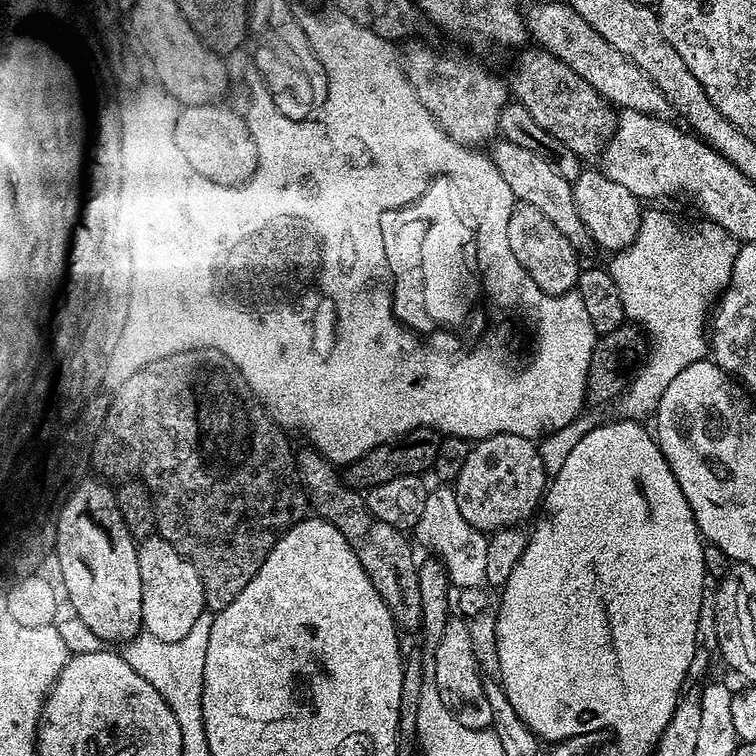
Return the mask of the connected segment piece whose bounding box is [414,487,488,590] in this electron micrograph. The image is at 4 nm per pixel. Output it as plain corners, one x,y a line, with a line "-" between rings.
434,488
429,491
426,498
425,509
422,512
422,518
416,524
414,535
417,540
431,552
444,565
449,581
457,588
483,587
486,578
488,536
478,531
476,527
470,526
466,518
462,517
458,509
455,491
451,488

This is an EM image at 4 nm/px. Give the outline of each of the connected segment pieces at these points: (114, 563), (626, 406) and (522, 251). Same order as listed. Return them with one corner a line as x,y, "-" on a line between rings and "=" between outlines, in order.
99,479
88,480
85,484
77,483
71,489
72,497
64,504
60,516
55,517
54,560
60,563
60,572
64,575
62,592
72,603
75,619
86,622
90,630
105,645
112,646
115,640
131,642
141,635
144,627
142,606
142,570
138,564
136,549
138,541
130,534
126,522
120,513
120,501
117,493
107,488
107,483
=
645,211
634,242
629,248
624,248
611,257
610,271
622,298
624,315
642,329
651,344
648,359
644,361
640,373
622,393
619,401
621,417
637,422
643,421
643,416
651,417
672,379
686,370
686,366
709,355
710,340
706,335
706,321
714,301
728,287
730,274
734,270
734,258
740,253
740,249
741,245
735,238
716,224
700,222
697,228
680,229
666,213
=
517,203
510,218
510,251
512,259
520,263
530,278
534,278
538,290
551,296
561,296
575,289
582,271
578,249
566,238
566,234
562,234
562,230
558,230
558,226
554,226
554,222
550,222
550,218
546,218
546,214
542,214
542,210

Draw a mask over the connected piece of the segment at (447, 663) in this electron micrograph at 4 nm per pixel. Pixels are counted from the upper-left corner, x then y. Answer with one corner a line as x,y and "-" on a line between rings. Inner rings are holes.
449,619
441,641
435,646
430,658
434,662
434,670
430,676
436,682
436,689
446,710
450,710
450,714
454,714
454,718
458,718
462,726
470,726
470,730
491,729
492,715
490,698
484,689
485,677
482,675
479,662
475,660
470,630
463,619

